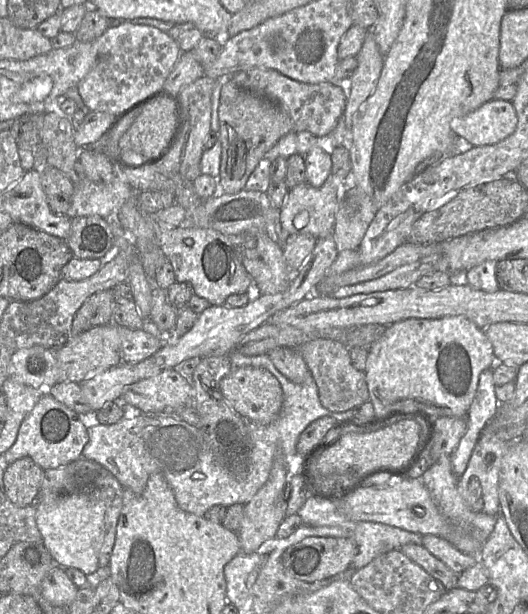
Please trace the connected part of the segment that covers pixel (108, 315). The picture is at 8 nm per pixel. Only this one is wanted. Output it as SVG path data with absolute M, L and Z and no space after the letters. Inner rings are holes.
M111 290L91 295L76 312L72 322L72 334L86 332L95 326L112 322L116 297Z

